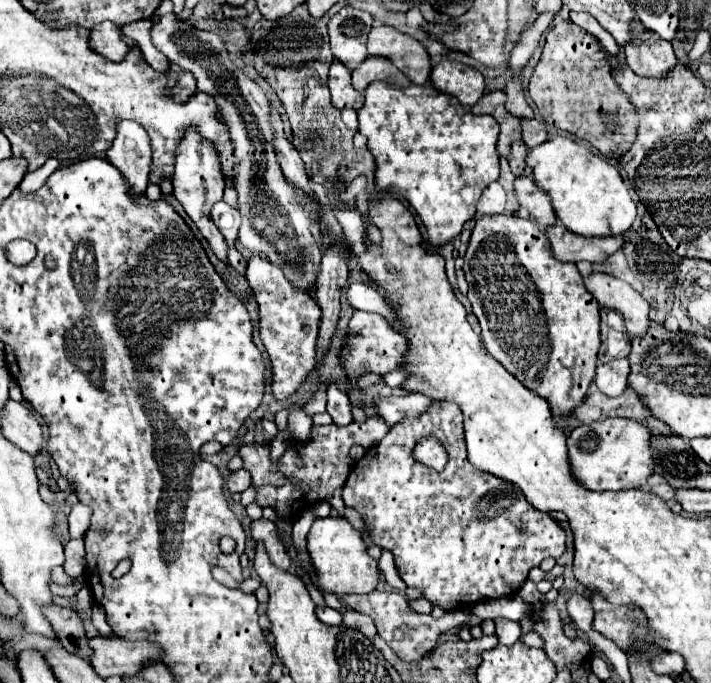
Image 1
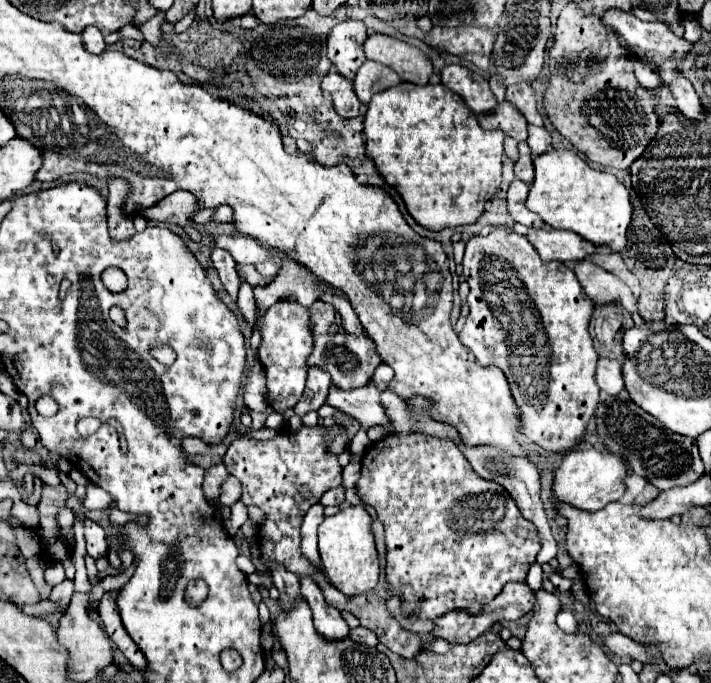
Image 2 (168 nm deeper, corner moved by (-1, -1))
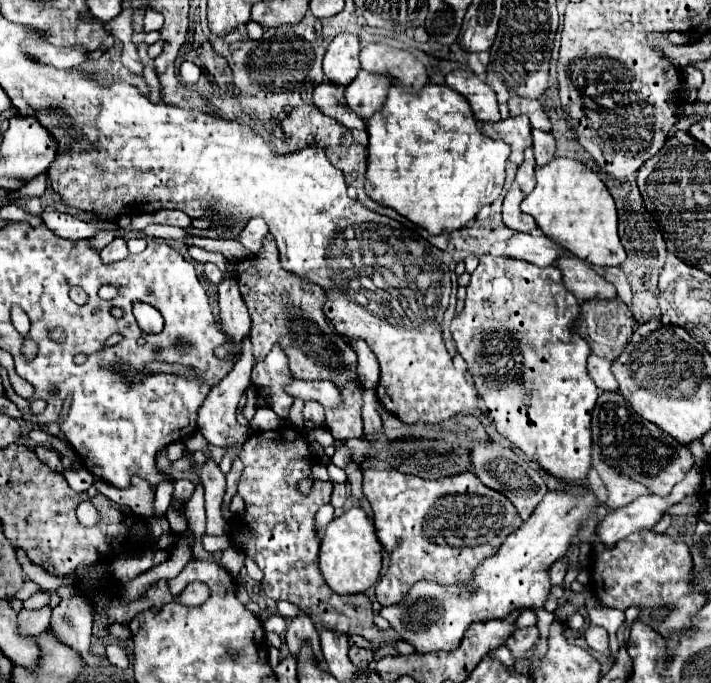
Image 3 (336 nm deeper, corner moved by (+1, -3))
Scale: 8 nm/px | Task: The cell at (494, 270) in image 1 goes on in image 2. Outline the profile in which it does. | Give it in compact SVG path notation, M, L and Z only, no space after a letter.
M492 228L488 236L472 236L466 244L466 254L464 254L462 266L464 266L466 282L470 284L470 294L468 294L470 314L466 318L464 328L458 334L460 342L474 352L478 364L496 366L504 372L504 376L510 384L512 398L514 398L514 402L518 406L518 412L520 412L520 432L524 436L528 436L534 444L538 444L546 452L570 452L570 450L574 450L574 446L578 446L584 440L586 426L588 426L588 422L590 422L590 418L592 418L592 414L598 406L598 384L596 384L596 378L594 378L598 354L596 354L592 338L588 334L588 322L590 322L590 314L594 310L594 304L588 300L582 286L578 284L578 278L574 276L574 272L570 268L566 268L566 264L562 264L562 262L542 262L538 252L526 240L526 236L514 234L510 228Z

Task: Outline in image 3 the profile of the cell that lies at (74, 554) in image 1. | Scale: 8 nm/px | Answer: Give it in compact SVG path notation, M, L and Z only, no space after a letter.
M42 606L38 610L26 610L22 608L18 614L18 626L22 634L42 634L50 626L50 616L52 616L52 606Z

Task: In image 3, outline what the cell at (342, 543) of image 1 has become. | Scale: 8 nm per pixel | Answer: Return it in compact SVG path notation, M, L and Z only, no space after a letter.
M360 506L350 508L342 516L334 518L322 534L320 542L320 570L326 584L338 594L366 592L378 582L382 568L382 546L376 538L376 530Z

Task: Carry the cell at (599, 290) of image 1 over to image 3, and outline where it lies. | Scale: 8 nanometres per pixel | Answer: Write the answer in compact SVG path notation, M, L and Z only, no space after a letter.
M562 254L556 260L556 266L562 272L564 278L564 286L580 300L594 300L594 298L614 298L614 286L610 286L610 282L606 282L602 276L598 276L584 260L572 256L572 254Z

